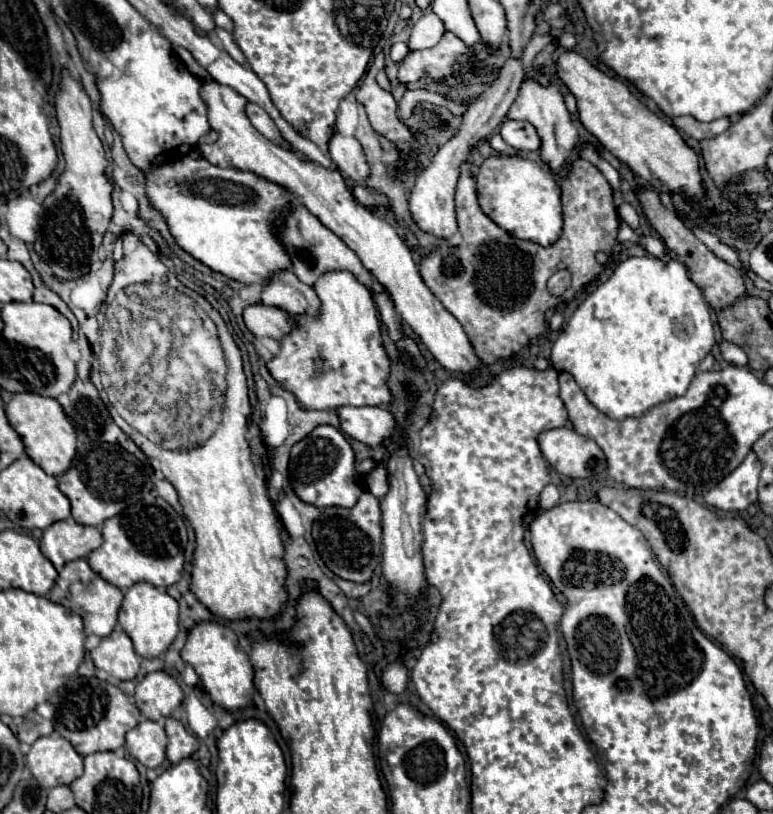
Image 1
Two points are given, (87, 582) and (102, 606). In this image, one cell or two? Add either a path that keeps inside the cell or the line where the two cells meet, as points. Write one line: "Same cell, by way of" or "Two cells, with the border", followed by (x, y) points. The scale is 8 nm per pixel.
Same cell, by way of (89, 599)

